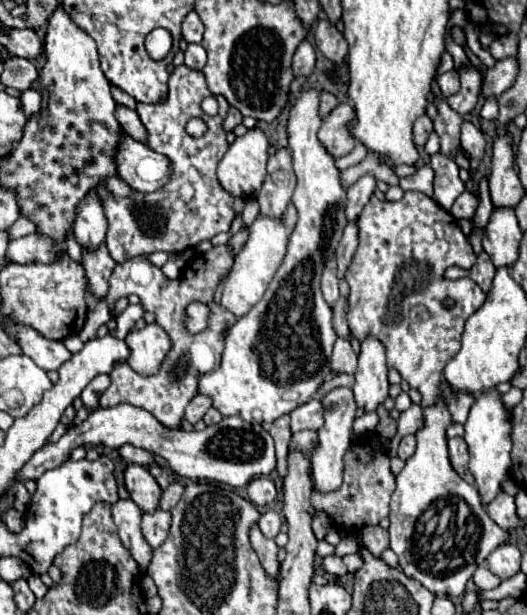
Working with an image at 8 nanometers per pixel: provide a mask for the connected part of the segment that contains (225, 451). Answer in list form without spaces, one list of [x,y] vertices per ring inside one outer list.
[[[116,405],[116,407],[98,407],[90,411],[88,419],[80,425],[72,425],[66,429],[66,433],[56,443],[46,443],[40,451],[36,451],[30,461],[16,473],[16,481],[38,481],[38,477],[62,465],[70,451],[76,447],[86,445],[106,445],[110,449],[118,449],[122,445],[134,445],[142,447],[162,459],[168,461],[174,473],[188,477],[188,479],[206,479],[206,481],[220,481],[230,487],[244,487],[254,477],[270,475],[276,467],[276,455],[274,455],[274,441],[268,431],[264,431],[260,425],[246,423],[242,417],[224,417],[218,425],[210,425],[204,431],[184,431],[184,429],[166,429],[160,425],[150,413],[144,409],[138,409],[134,405]]]

